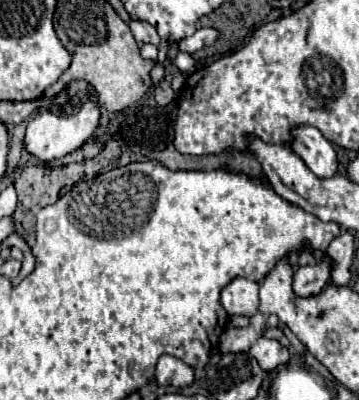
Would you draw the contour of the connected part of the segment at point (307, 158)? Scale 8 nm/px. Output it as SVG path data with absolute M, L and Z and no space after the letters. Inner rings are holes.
M313 126L291 128L291 150L317 178L331 178L337 172L337 154L331 142Z

